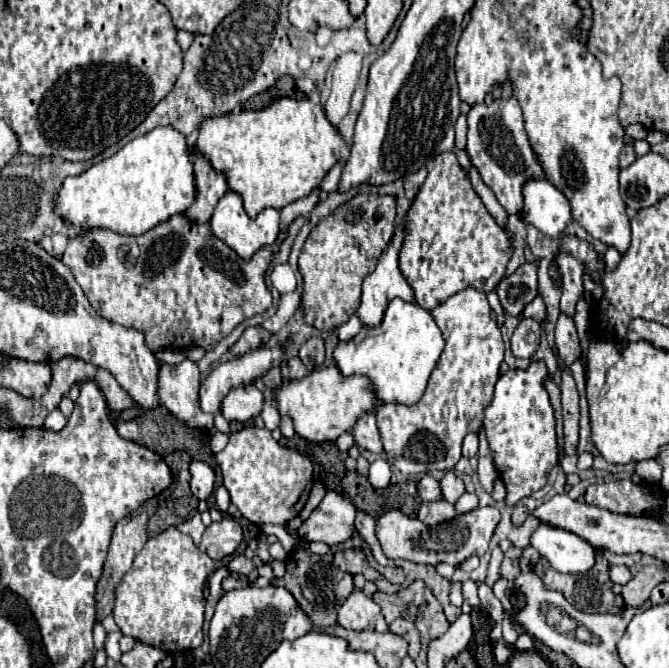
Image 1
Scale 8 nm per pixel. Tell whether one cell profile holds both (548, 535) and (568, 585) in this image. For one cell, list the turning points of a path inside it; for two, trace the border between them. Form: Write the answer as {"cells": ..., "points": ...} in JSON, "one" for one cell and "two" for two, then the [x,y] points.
{"cells":"two","points":[[542,557],[546,558],[550,566],[558,570],[558,572],[578,575],[588,572],[594,566],[595,549]]}

